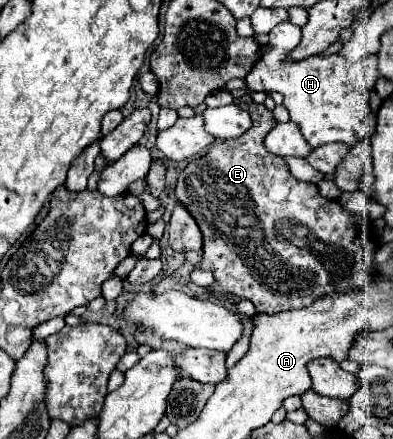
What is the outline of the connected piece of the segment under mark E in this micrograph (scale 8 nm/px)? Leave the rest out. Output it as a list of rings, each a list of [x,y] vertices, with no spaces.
[[[249,103],[249,115],[253,119],[253,127],[245,135],[213,143],[205,157],[191,161],[179,173],[179,181],[175,185],[177,201],[191,211],[203,233],[205,253],[201,269],[213,271],[215,275],[215,283],[205,289],[213,297],[231,295],[247,299],[259,313],[275,315],[287,309],[307,307],[327,293],[361,287],[365,281],[359,275],[359,267],[369,271],[371,255],[365,251],[365,239],[355,227],[353,213],[337,201],[323,197],[315,183],[295,179],[287,163],[265,149],[263,139],[275,127],[275,119],[263,103]]]

